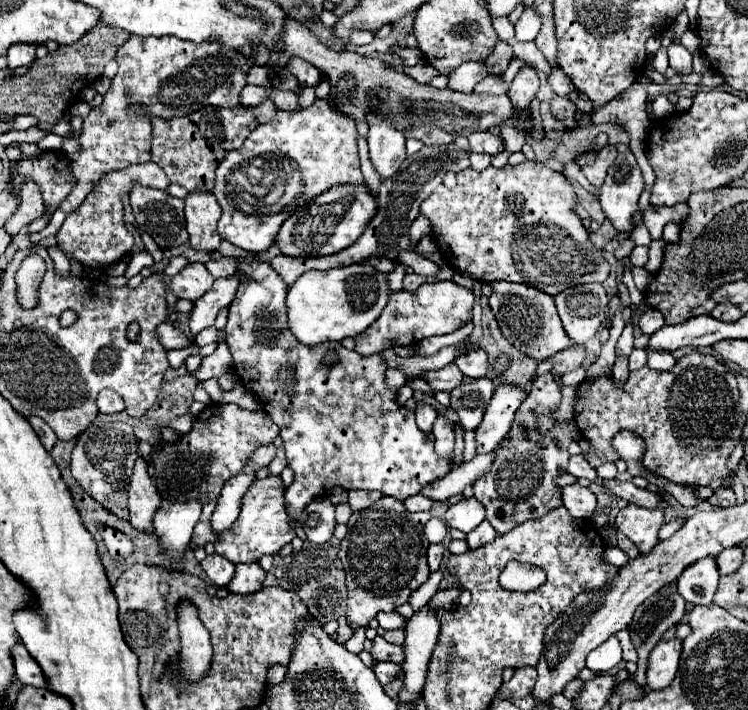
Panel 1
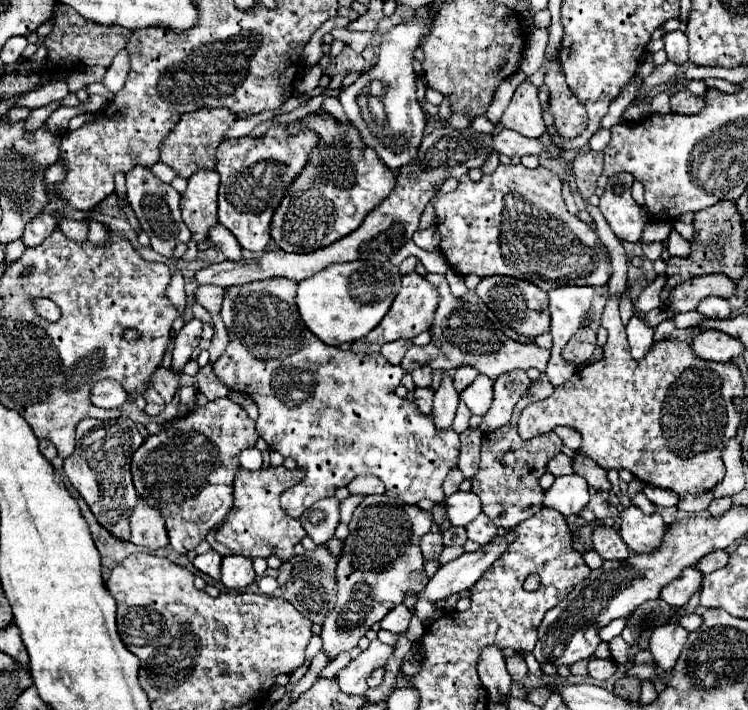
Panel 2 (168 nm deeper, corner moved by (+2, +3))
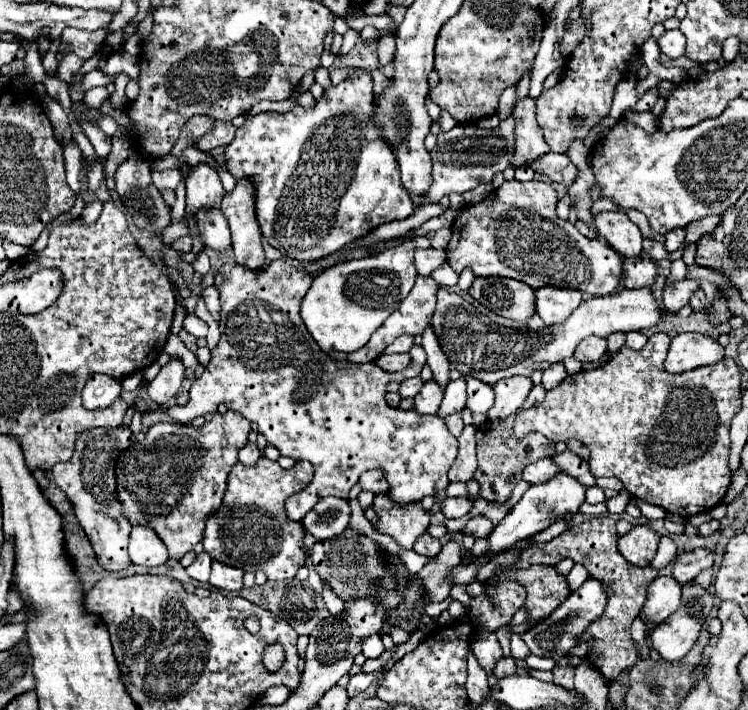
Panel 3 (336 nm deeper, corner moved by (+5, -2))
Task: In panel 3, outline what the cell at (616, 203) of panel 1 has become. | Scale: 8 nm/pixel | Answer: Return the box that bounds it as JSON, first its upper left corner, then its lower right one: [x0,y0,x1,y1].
[595,211,641,257]

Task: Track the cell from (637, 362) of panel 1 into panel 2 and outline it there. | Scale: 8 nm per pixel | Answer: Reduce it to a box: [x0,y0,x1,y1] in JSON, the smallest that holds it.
[626,316,654,360]

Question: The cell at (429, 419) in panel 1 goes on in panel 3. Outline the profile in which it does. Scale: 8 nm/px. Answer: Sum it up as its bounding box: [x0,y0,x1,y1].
[413,379,445,415]

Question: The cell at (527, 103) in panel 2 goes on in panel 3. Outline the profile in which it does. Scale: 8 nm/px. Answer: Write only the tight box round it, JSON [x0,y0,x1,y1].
[511,97,549,167]

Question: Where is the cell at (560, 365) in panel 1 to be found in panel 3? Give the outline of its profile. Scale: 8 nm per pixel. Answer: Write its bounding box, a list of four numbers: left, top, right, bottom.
[575,337,607,363]

